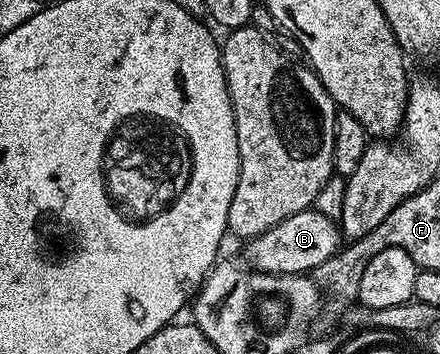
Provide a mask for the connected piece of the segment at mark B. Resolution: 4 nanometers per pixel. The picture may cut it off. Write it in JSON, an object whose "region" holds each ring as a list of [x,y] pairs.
{"region":[[[318,208],[304,212],[296,212],[296,216],[288,216],[288,220],[280,220],[268,232],[249,239],[245,243],[246,254],[250,257],[249,265],[255,270],[263,270],[265,274],[305,274],[309,275],[324,260],[328,260],[340,249],[340,226]]]}

